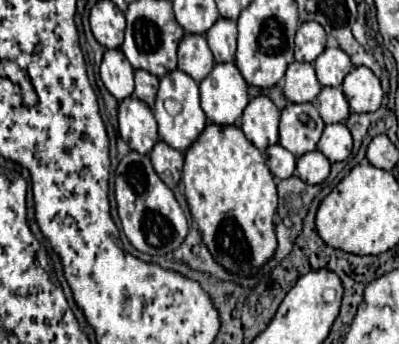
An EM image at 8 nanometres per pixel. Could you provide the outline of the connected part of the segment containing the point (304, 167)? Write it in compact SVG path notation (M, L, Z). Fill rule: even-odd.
M318 150L308 152L308 154L298 158L296 174L298 174L300 180L304 180L304 182L308 182L312 186L322 184L330 174L330 162Z

